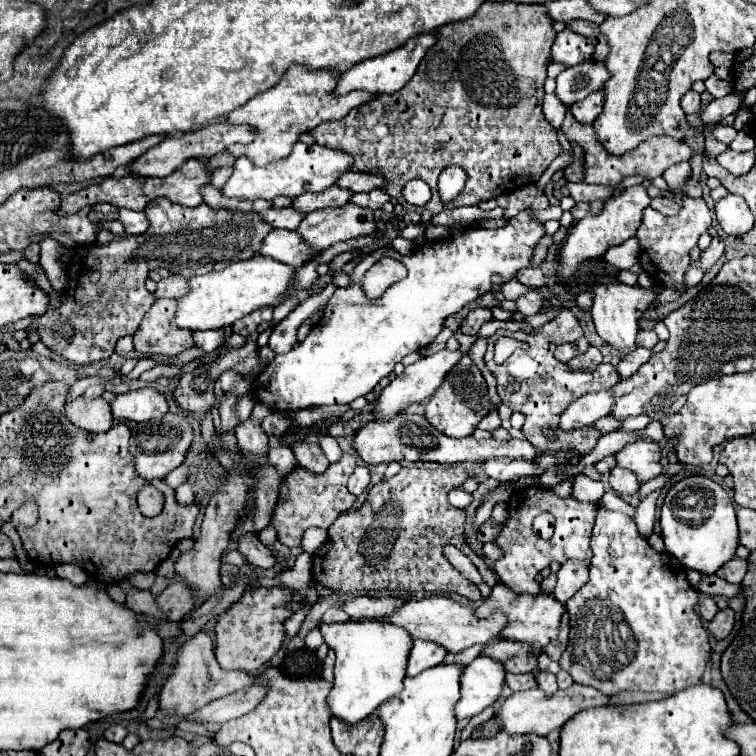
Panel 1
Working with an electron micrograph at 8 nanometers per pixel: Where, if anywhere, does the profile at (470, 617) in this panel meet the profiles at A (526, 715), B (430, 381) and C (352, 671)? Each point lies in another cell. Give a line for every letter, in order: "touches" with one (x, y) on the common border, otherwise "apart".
A: apart
B: apart
C: touches (400, 626)

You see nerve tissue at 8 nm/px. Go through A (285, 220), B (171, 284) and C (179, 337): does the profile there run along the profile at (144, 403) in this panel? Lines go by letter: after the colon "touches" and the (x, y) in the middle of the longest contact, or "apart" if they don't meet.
A: apart
B: apart
C: apart

